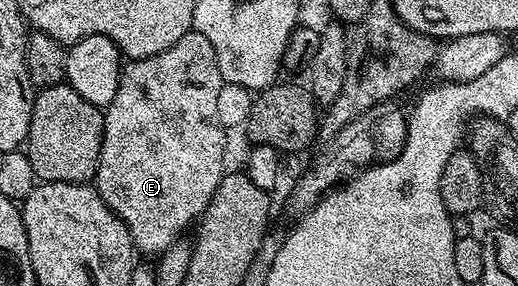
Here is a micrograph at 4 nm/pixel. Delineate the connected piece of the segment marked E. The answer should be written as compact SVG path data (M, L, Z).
M195 30L178 38L178 42L174 42L174 46L162 50L162 54L154 54L141 60L129 59L123 65L118 82L118 94L114 94L114 102L110 102L107 108L103 109L104 137L102 138L100 161L96 167L94 187L100 193L100 197L110 206L112 213L124 221L124 225L130 230L132 243L136 245L137 253L144 255L145 252L146 255L155 257L157 254L165 252L171 244L177 243L183 237L180 235L188 227L191 229L199 221L200 217L204 215L210 198L214 198L214 190L218 190L218 186L226 174L224 128L220 125L220 91L225 91L225 88L224 79L218 68L218 58L214 52L214 46L210 44L210 38L206 38L206 34Z

